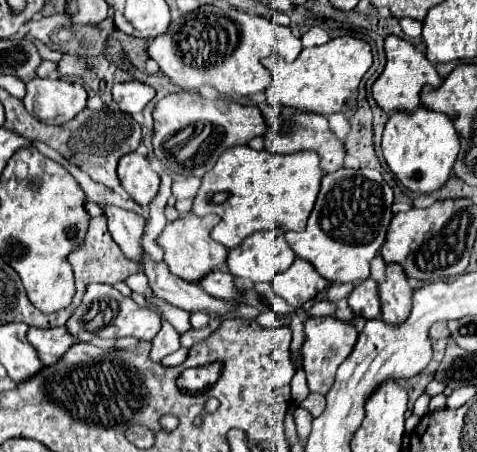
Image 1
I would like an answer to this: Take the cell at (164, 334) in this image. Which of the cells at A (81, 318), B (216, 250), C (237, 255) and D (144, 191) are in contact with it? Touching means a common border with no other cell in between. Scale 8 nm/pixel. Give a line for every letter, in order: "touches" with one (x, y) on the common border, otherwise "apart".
A: touches (158, 330)
B: apart
C: apart
D: apart

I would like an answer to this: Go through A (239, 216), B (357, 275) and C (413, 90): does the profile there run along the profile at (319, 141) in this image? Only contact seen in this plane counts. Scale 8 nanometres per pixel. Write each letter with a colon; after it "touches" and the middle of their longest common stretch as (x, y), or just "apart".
A: touches (299, 150)
B: touches (333, 171)
C: apart

